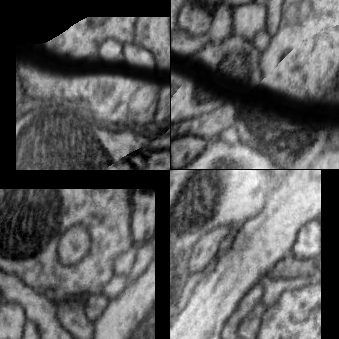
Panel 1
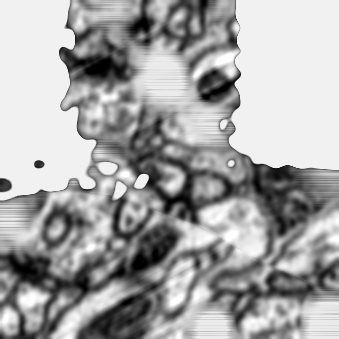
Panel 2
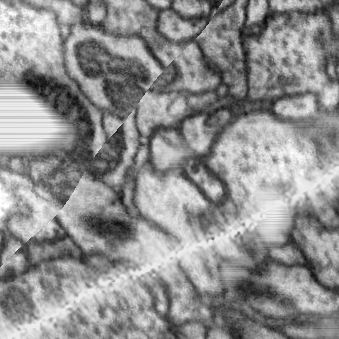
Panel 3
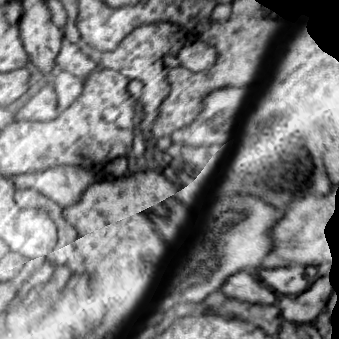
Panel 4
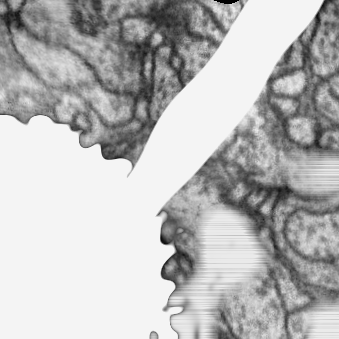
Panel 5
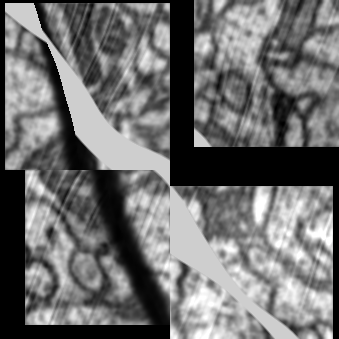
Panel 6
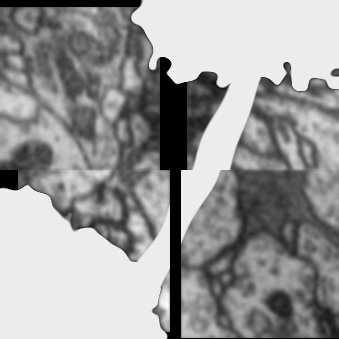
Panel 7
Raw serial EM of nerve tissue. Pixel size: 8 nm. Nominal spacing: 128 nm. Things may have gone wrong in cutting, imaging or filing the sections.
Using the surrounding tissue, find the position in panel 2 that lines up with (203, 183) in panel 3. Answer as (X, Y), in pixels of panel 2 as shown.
(144, 218)

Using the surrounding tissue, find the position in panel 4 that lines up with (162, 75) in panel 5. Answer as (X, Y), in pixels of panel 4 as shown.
(157, 102)

